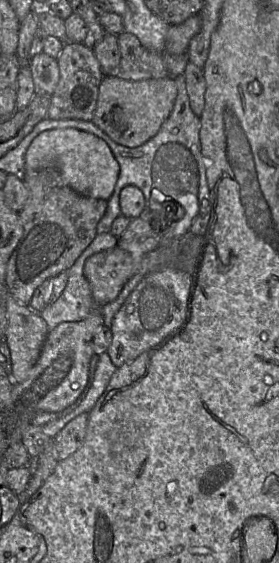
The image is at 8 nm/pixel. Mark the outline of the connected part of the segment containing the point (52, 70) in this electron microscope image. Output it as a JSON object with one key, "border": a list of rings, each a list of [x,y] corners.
{"border":[[[42,51],[31,57],[29,67],[35,95],[52,95],[60,80],[57,60]]]}

